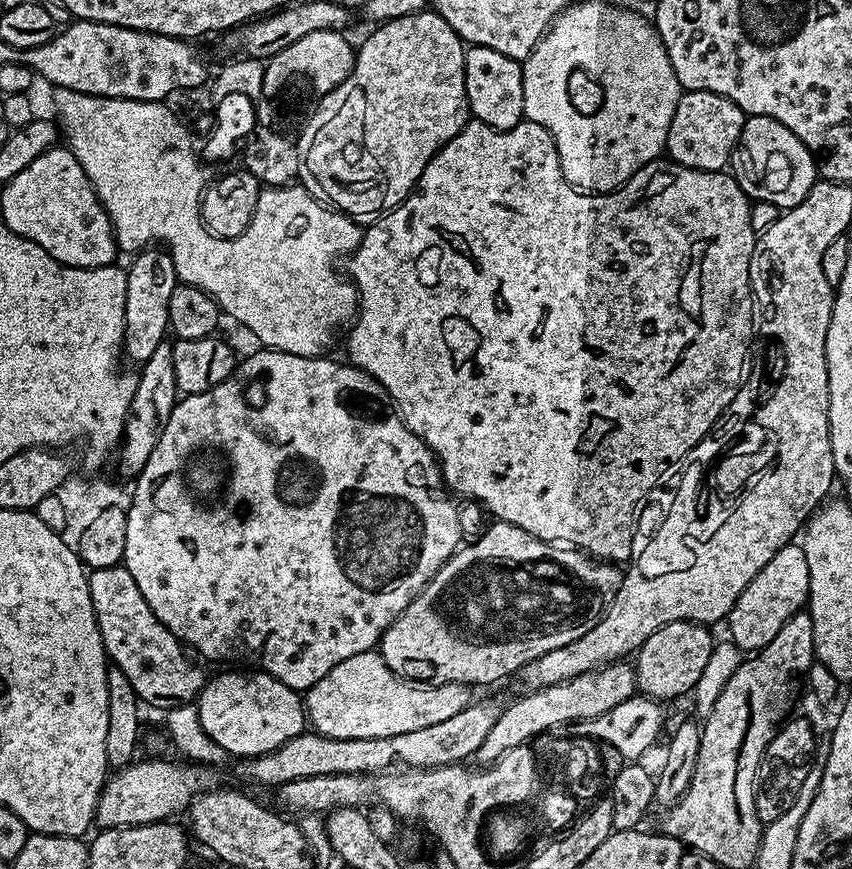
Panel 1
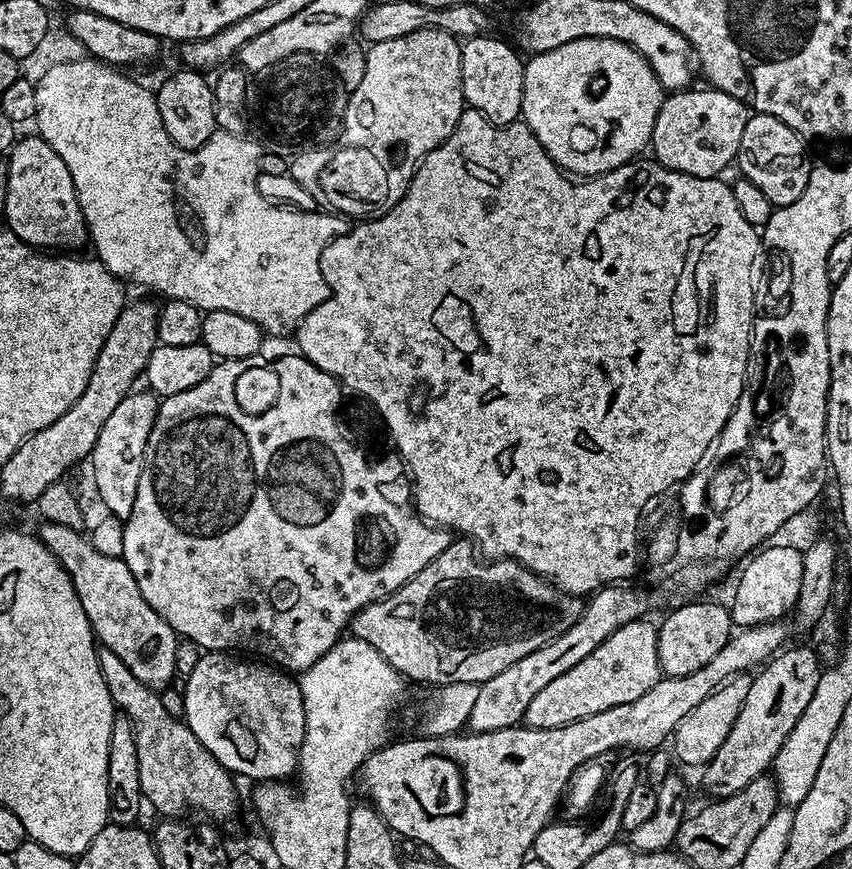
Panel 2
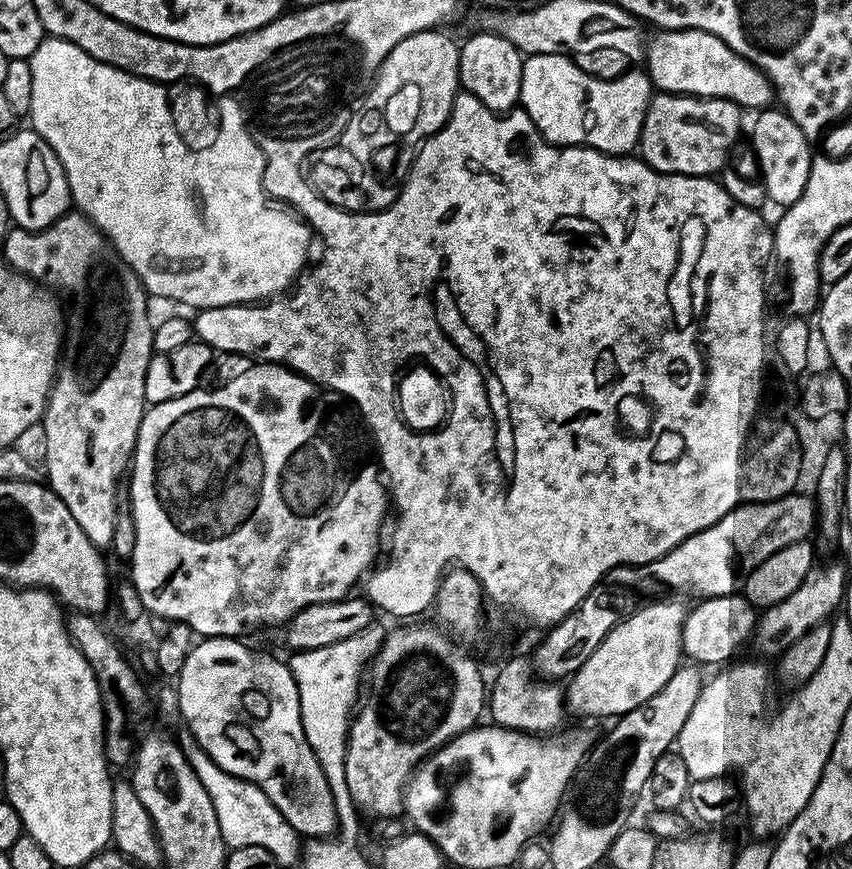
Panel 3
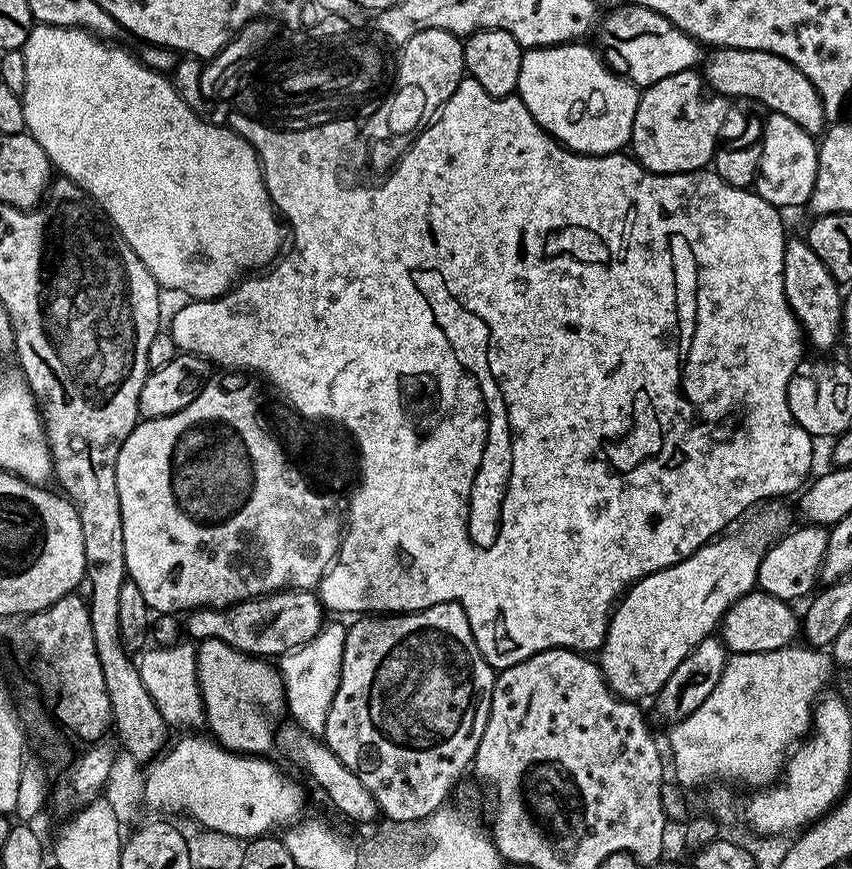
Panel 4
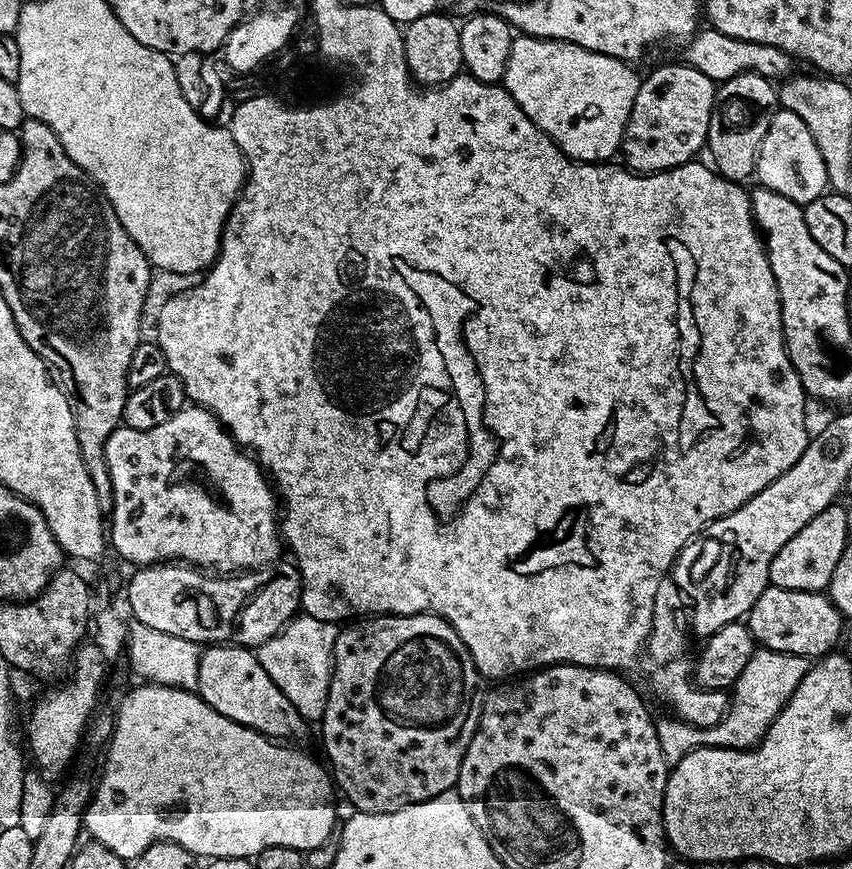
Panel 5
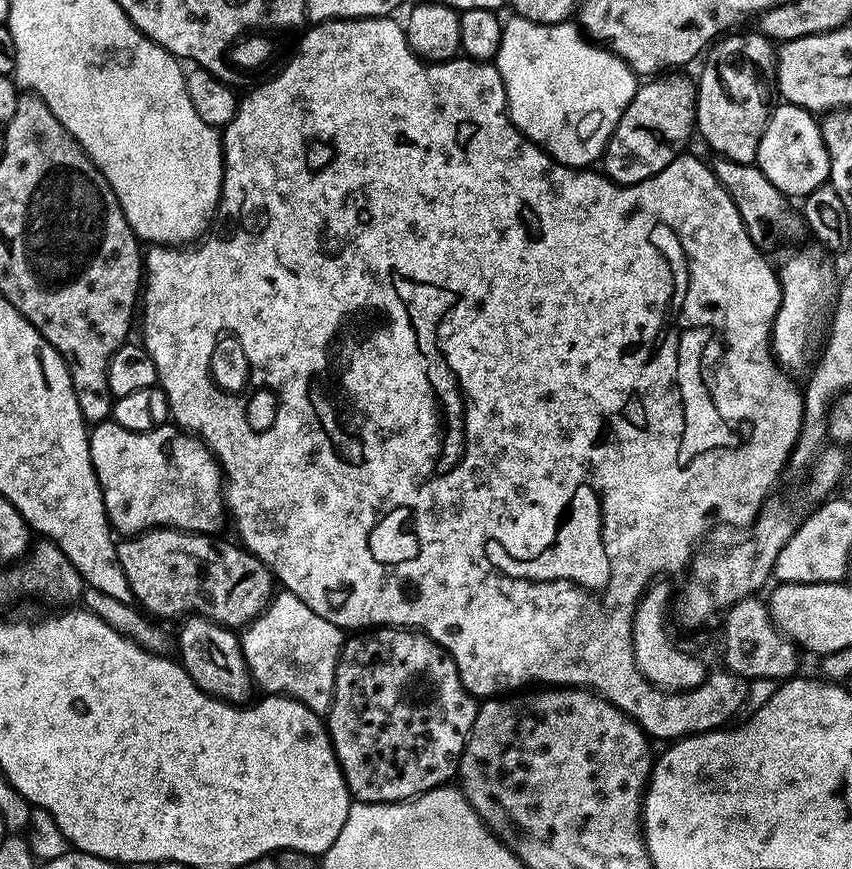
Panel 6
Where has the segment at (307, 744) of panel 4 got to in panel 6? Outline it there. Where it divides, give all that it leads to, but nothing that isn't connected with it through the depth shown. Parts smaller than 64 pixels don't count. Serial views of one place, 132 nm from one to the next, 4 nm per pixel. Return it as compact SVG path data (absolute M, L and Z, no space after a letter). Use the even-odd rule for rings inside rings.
M195 614L186 616L181 624L178 634L179 659L191 680L204 692L228 703L247 703L251 692L254 692L254 681L242 654L239 635L224 625Z

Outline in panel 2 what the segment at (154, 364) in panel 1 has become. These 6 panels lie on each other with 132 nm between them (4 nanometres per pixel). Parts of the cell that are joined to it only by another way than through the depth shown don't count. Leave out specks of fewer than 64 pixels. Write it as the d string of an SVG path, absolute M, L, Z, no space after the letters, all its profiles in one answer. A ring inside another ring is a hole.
M134 390L124 396L117 409L106 418L89 461L94 466L94 480L111 515L122 521L133 512L137 497L138 481L144 465L145 450L149 442L159 408L159 397L148 390Z

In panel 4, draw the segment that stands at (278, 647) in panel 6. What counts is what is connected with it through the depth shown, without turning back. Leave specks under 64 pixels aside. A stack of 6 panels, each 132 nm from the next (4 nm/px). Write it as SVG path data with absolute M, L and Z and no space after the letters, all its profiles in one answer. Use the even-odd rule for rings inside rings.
M325 623L320 633L300 648L294 648L279 657L278 669L284 680L284 698L286 712L296 724L305 731L320 734L326 726L330 714L330 702L338 690L340 671L342 670L342 650L346 646L347 627L342 623Z

